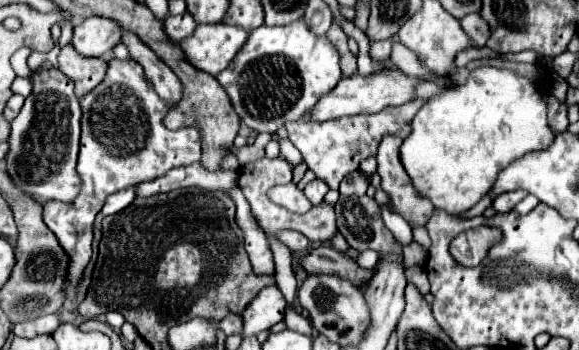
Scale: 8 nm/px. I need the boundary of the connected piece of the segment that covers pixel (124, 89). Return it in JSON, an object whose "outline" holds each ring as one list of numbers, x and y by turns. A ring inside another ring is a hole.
{"outline":[[131,58,109,60,103,82,87,92,79,102,83,116,77,172,83,180,83,192,71,204,51,200,43,208,45,224,57,236,69,258,67,282,73,286,79,286,83,280,83,270,91,258,93,222,107,196,123,188,155,180,175,166,189,166,201,158,199,132,195,128,181,128,173,132,163,126,169,106,151,88,151,82,143,74,141,64]]}

